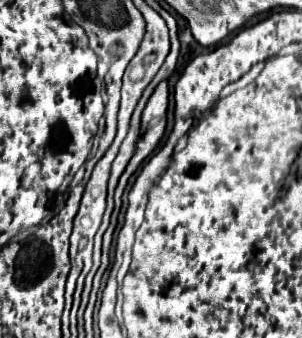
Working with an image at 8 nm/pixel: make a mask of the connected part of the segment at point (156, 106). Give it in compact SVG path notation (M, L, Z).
M168 81L158 83L158 87L154 89L154 93L142 113L142 133L138 139L138 149L132 157L132 161L128 163L128 169L138 169L138 165L158 147L160 139L164 137L166 123L168 123L168 117L166 117L168 97L170 97Z

